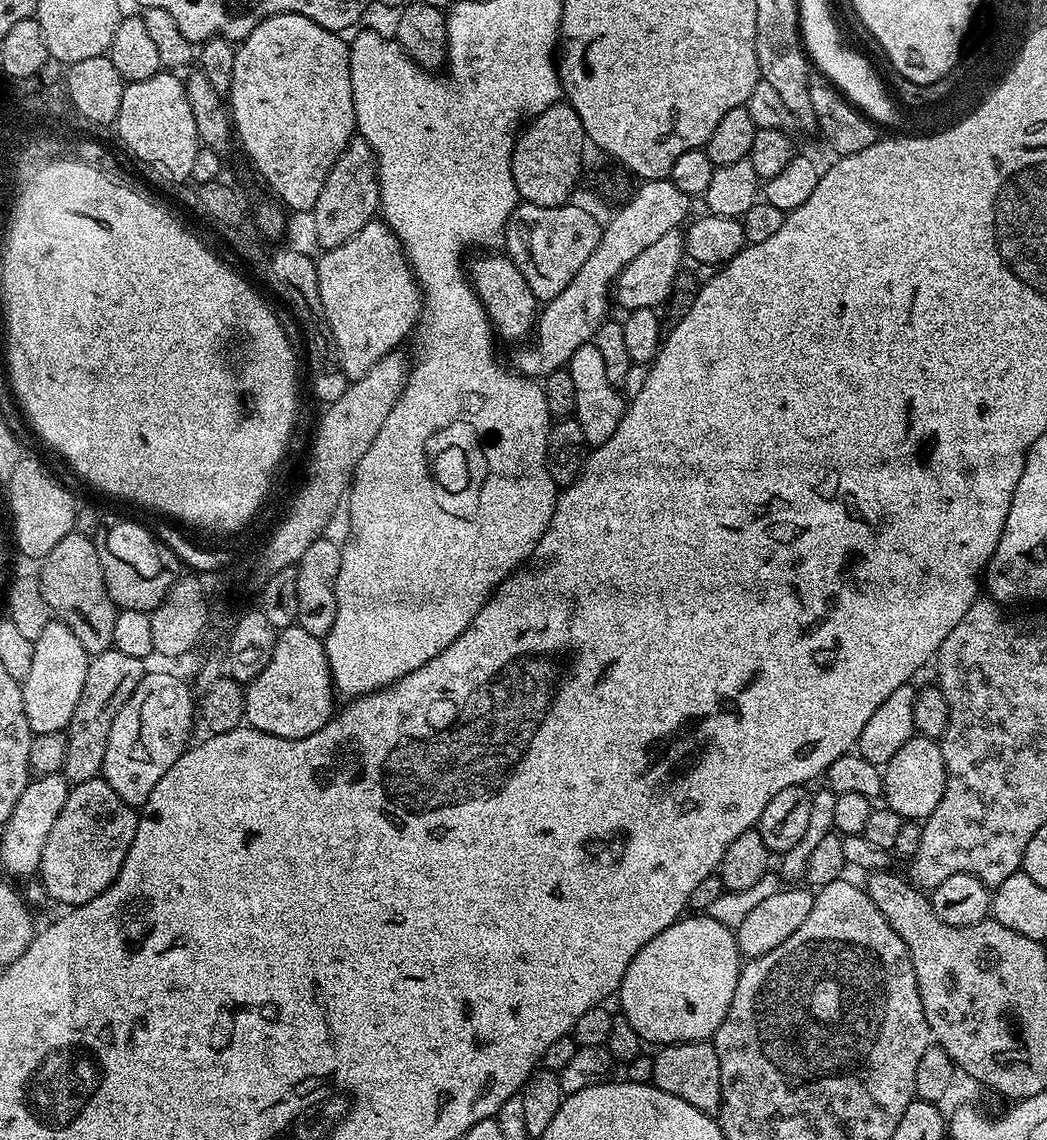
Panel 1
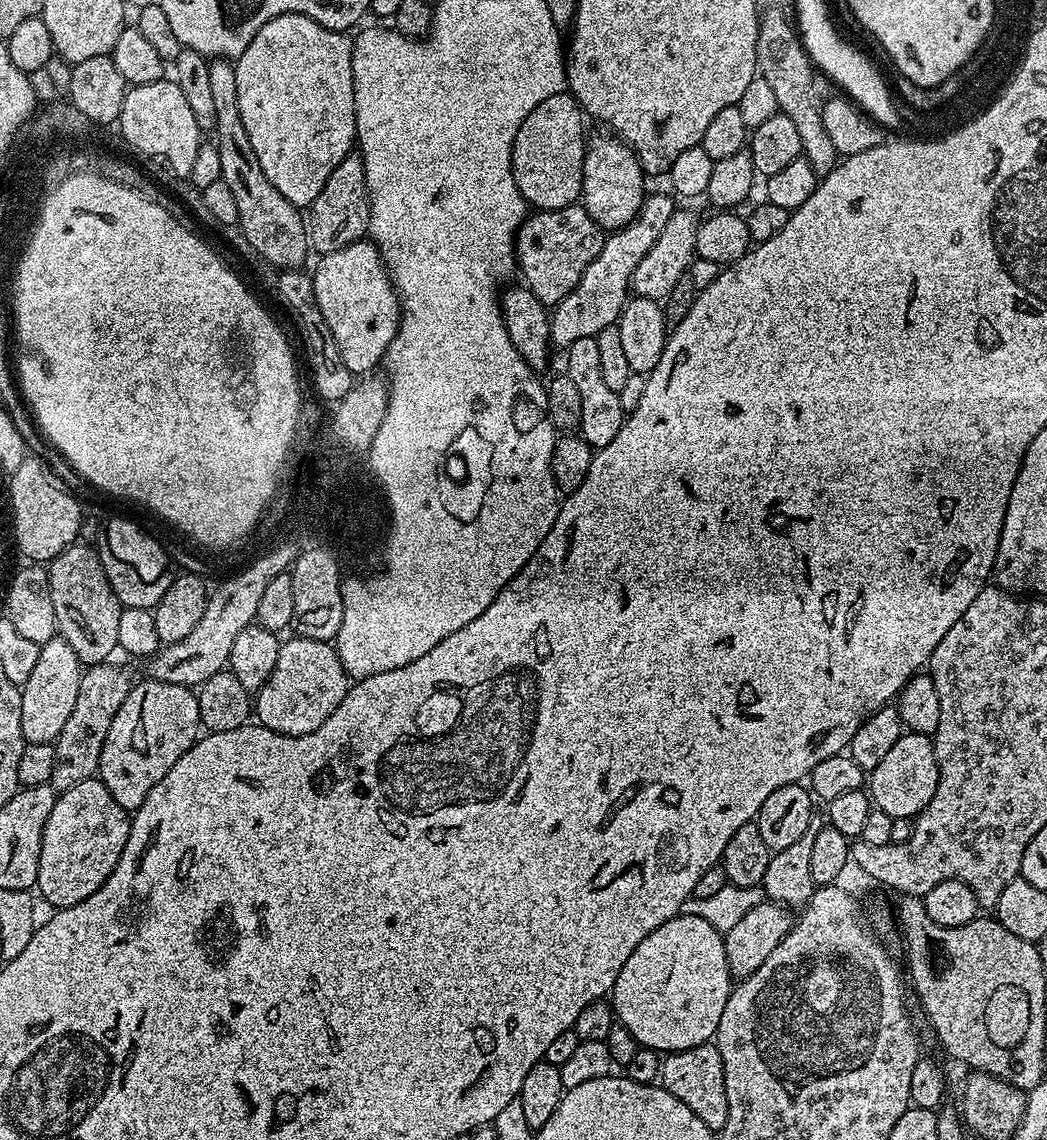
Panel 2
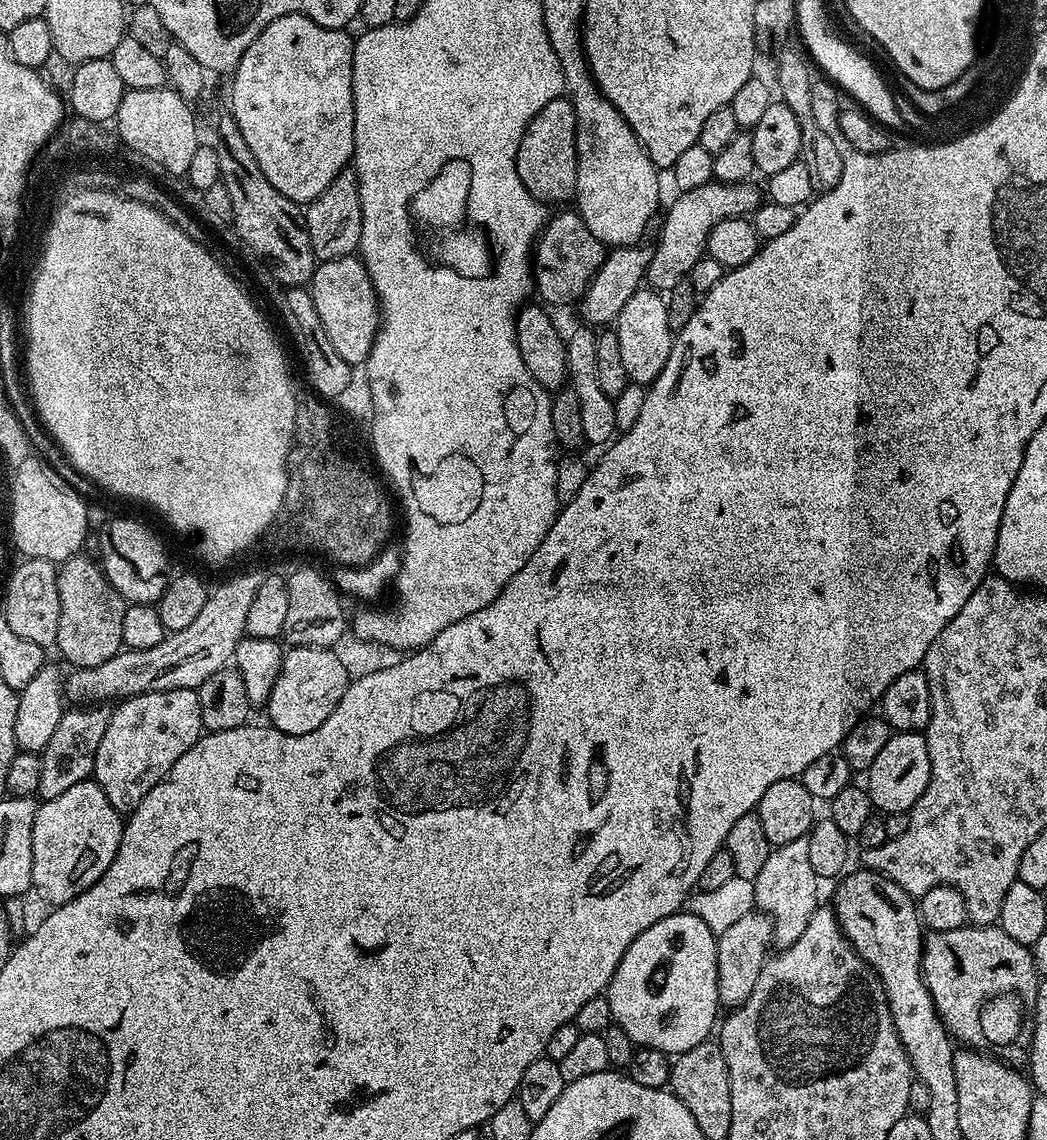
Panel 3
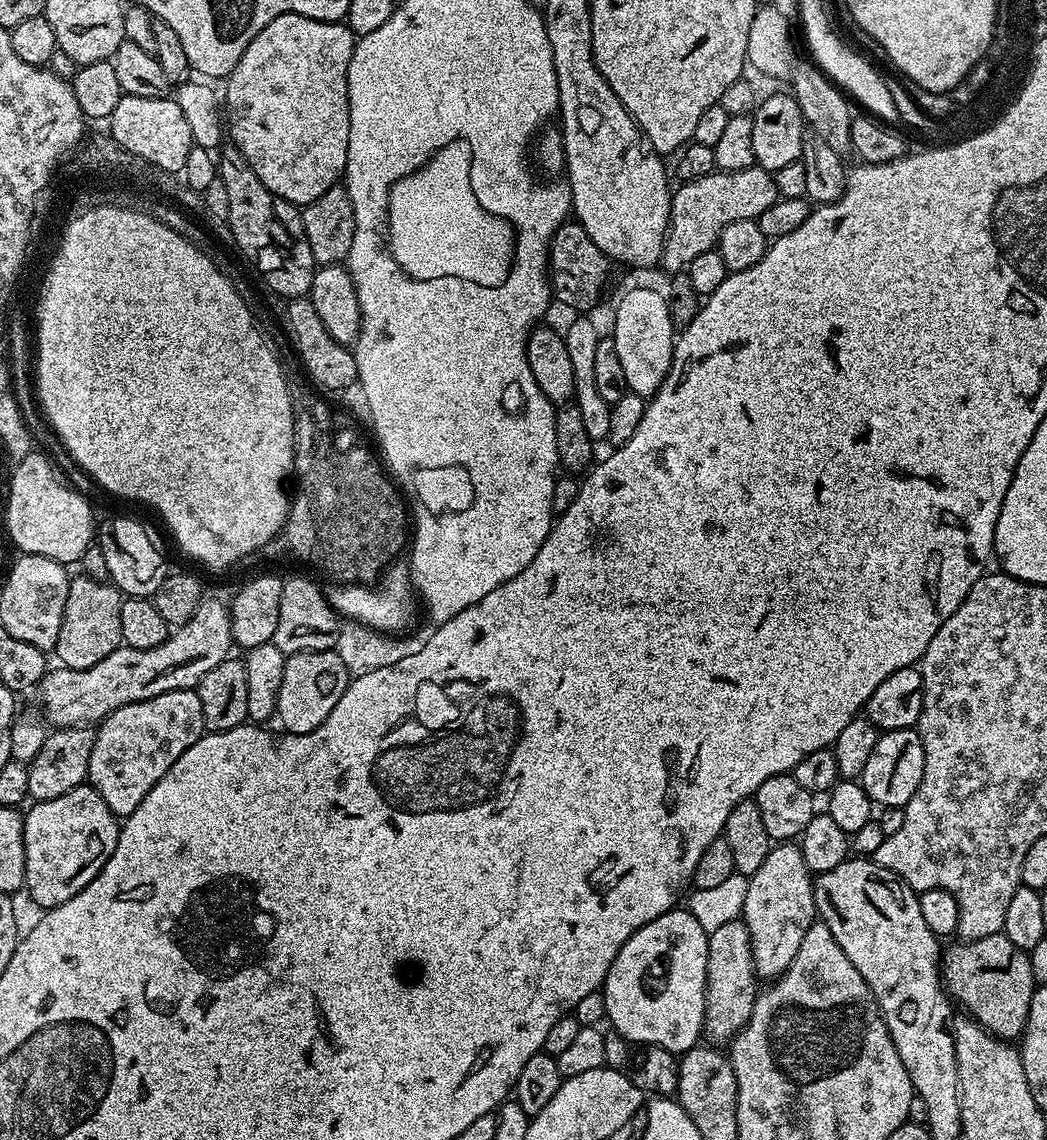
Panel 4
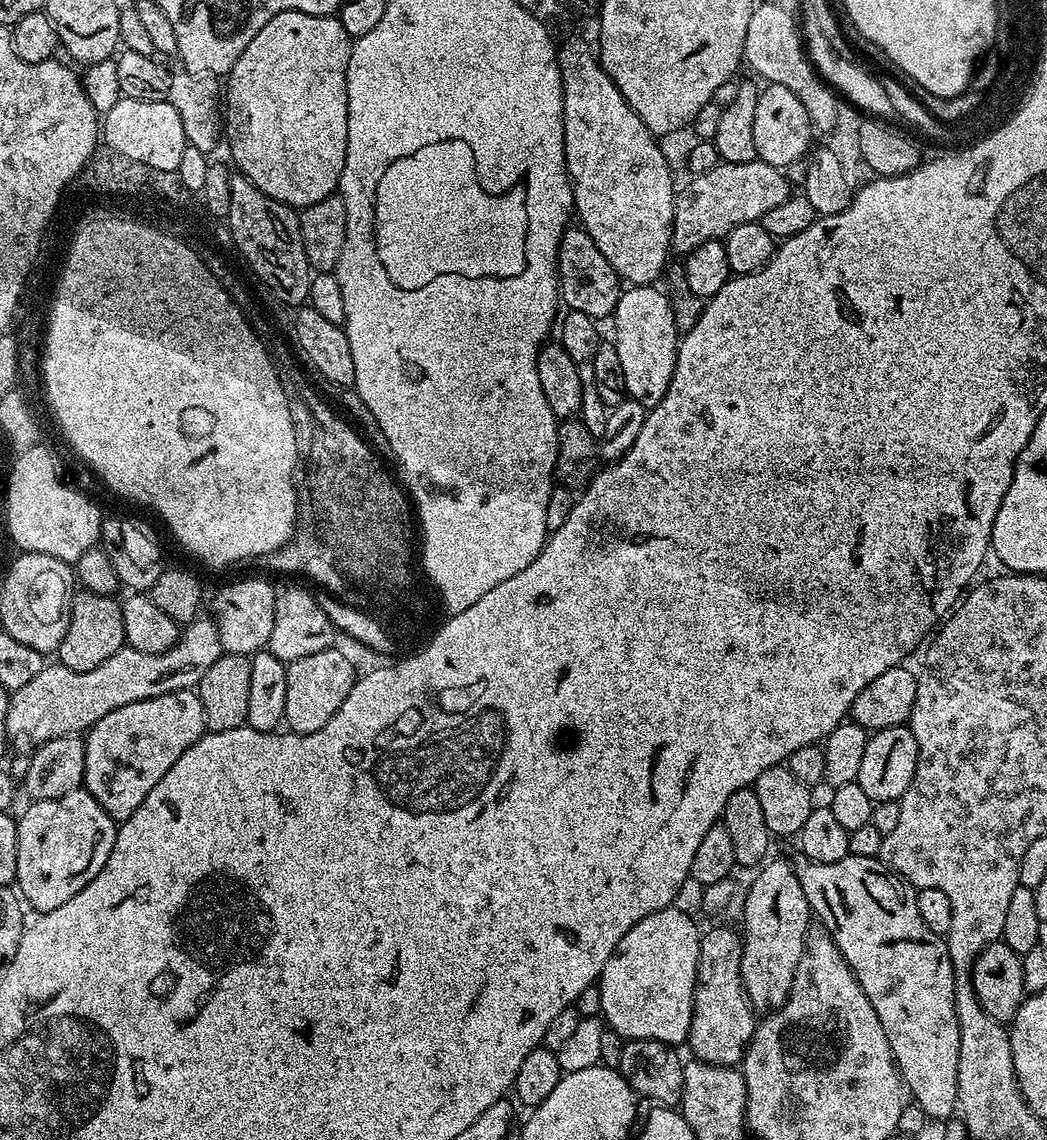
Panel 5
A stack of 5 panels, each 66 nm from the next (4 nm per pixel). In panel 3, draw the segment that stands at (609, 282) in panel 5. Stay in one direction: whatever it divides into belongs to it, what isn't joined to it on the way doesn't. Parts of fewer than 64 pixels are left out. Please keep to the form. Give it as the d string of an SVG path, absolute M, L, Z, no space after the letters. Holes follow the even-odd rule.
M569 210L551 217L534 241L532 267L534 269L534 288L545 305L575 305L590 286L594 274L602 266L606 246L594 234L590 234L586 222L582 222L579 212Z

